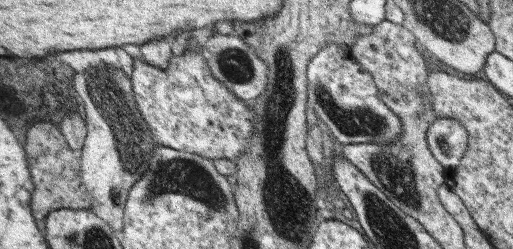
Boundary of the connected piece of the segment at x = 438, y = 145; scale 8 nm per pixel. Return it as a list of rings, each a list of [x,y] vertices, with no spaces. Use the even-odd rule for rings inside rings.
[[[437,119],[425,132],[425,139],[433,159],[446,170],[459,166],[469,146],[467,131],[455,119]]]

